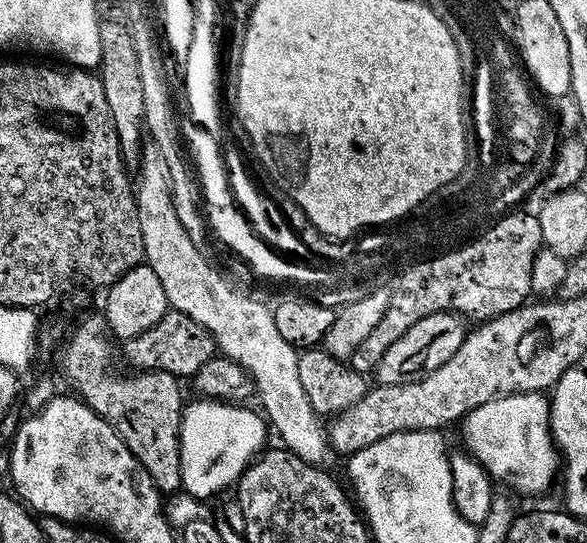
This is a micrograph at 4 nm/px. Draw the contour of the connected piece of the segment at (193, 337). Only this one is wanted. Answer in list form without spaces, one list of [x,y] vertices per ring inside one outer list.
[[[168,310],[157,322],[157,326],[149,326],[141,334],[122,341],[123,356],[132,364],[132,369],[144,372],[174,372],[176,374],[194,374],[217,354],[215,339],[201,322],[193,322],[189,314],[181,314]]]

